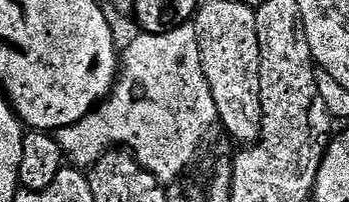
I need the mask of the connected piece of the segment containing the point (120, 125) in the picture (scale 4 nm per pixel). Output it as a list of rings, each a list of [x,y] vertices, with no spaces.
[[[174,25],[164,34],[137,34],[122,51],[119,77],[111,93],[90,116],[66,131],[67,139],[61,145],[71,153],[76,167],[90,168],[101,155],[118,147],[118,142],[124,142],[149,173],[171,184],[196,161],[195,153],[207,129],[219,122],[219,113],[203,71],[194,25]]]

